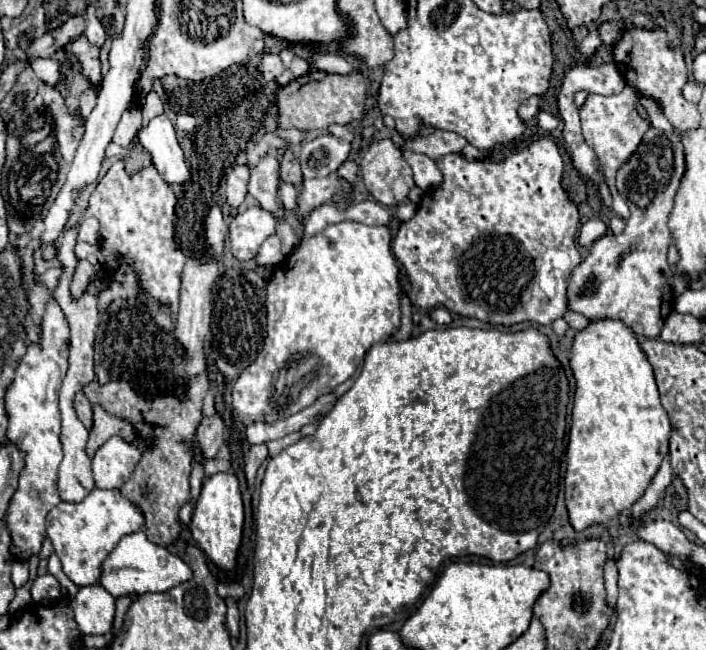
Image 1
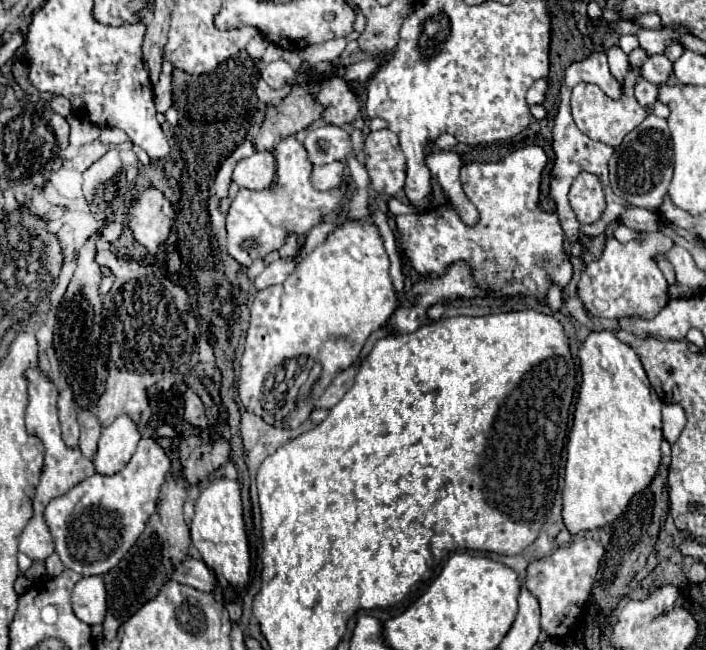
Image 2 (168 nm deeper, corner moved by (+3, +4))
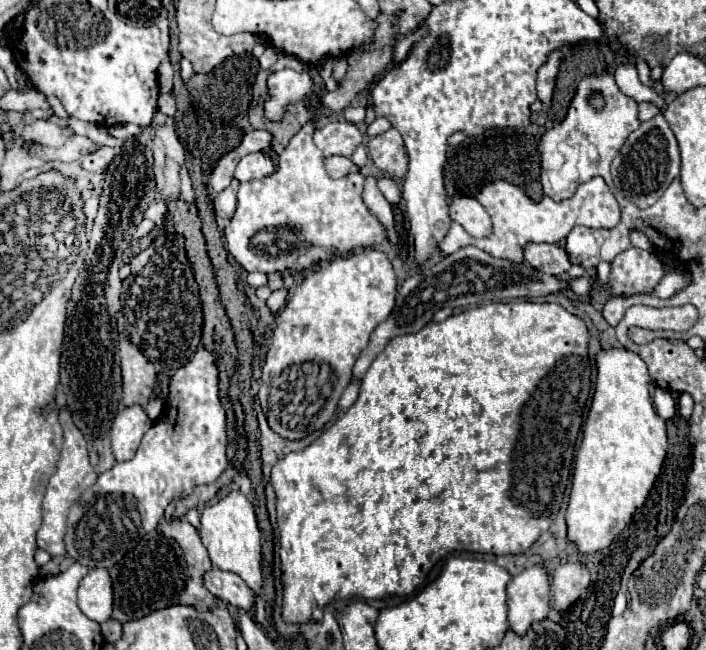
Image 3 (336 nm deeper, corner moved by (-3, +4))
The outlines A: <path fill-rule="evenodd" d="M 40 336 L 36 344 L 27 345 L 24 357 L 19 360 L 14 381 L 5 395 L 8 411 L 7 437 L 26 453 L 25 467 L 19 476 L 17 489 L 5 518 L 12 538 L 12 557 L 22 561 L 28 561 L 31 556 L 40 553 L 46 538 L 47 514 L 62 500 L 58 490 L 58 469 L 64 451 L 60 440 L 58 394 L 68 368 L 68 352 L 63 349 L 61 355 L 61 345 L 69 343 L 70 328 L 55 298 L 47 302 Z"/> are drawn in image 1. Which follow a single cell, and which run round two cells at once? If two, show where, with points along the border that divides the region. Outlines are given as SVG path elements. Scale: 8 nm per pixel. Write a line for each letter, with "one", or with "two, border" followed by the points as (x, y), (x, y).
A: one

